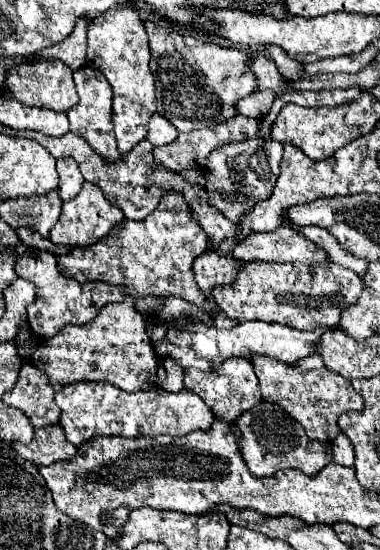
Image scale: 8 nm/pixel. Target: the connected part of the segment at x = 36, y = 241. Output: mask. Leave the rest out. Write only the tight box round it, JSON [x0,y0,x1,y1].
[16,227,72,255]

